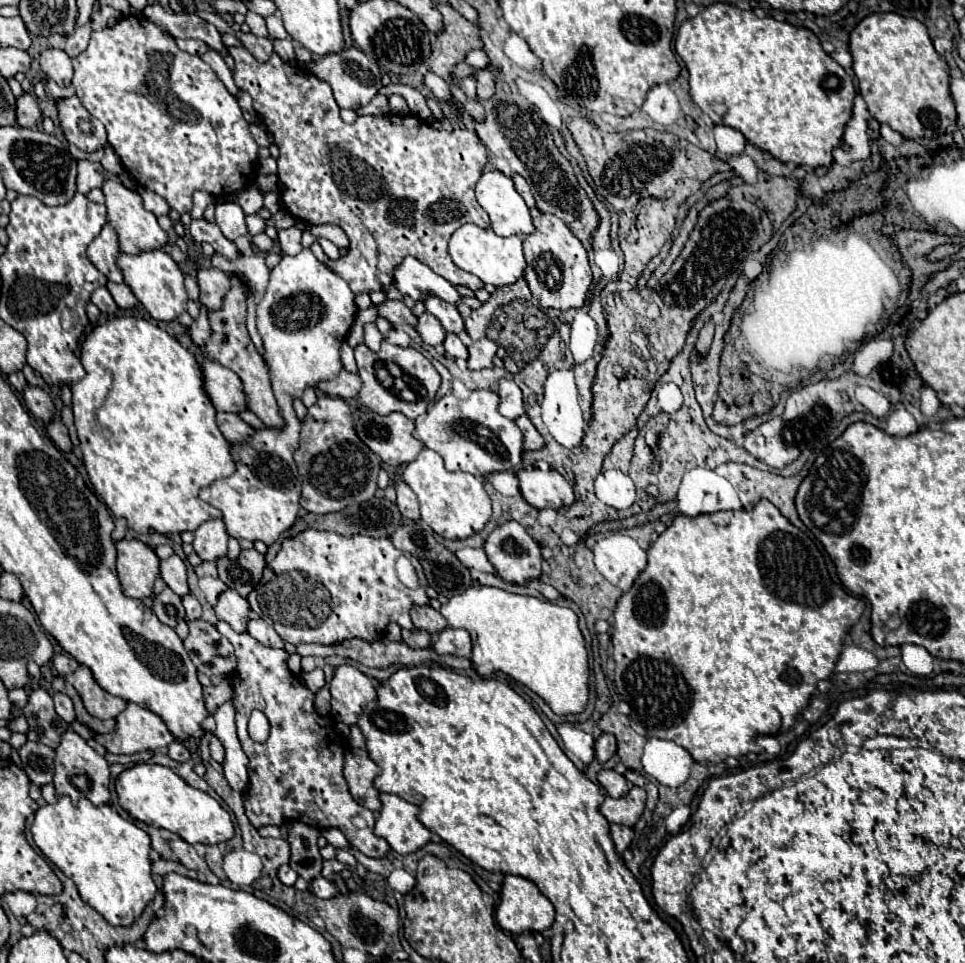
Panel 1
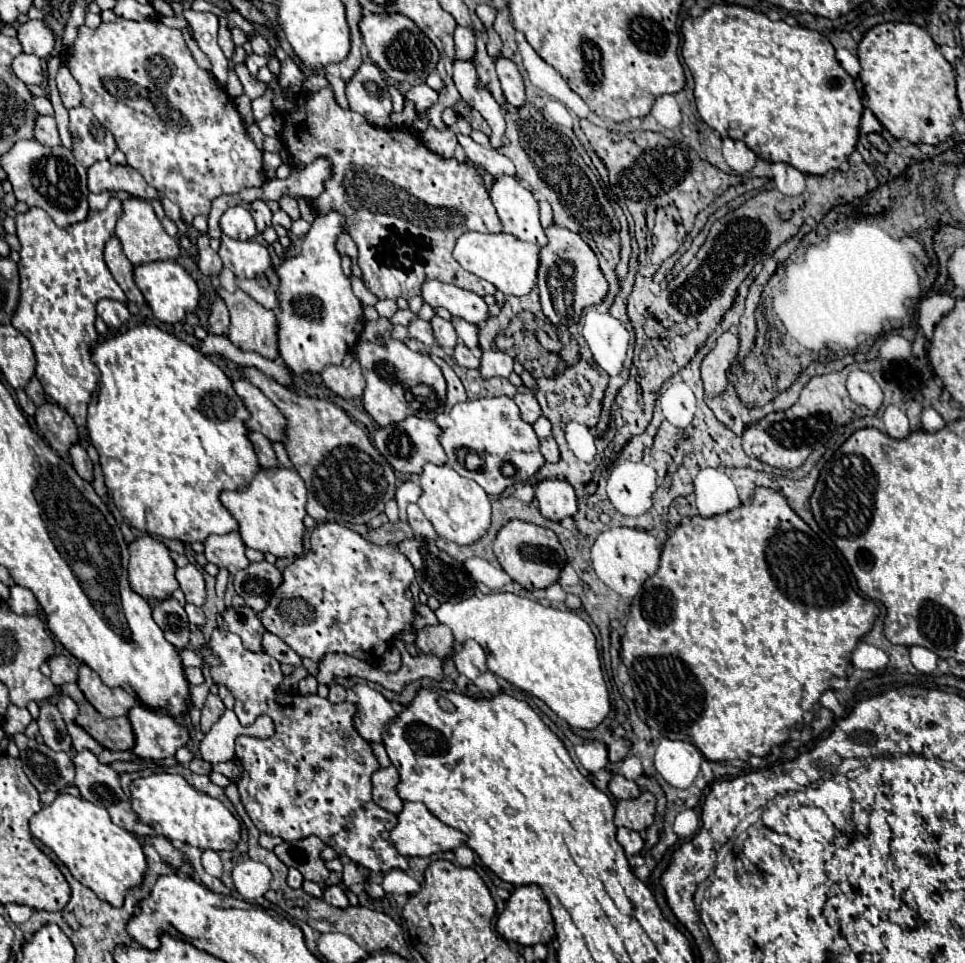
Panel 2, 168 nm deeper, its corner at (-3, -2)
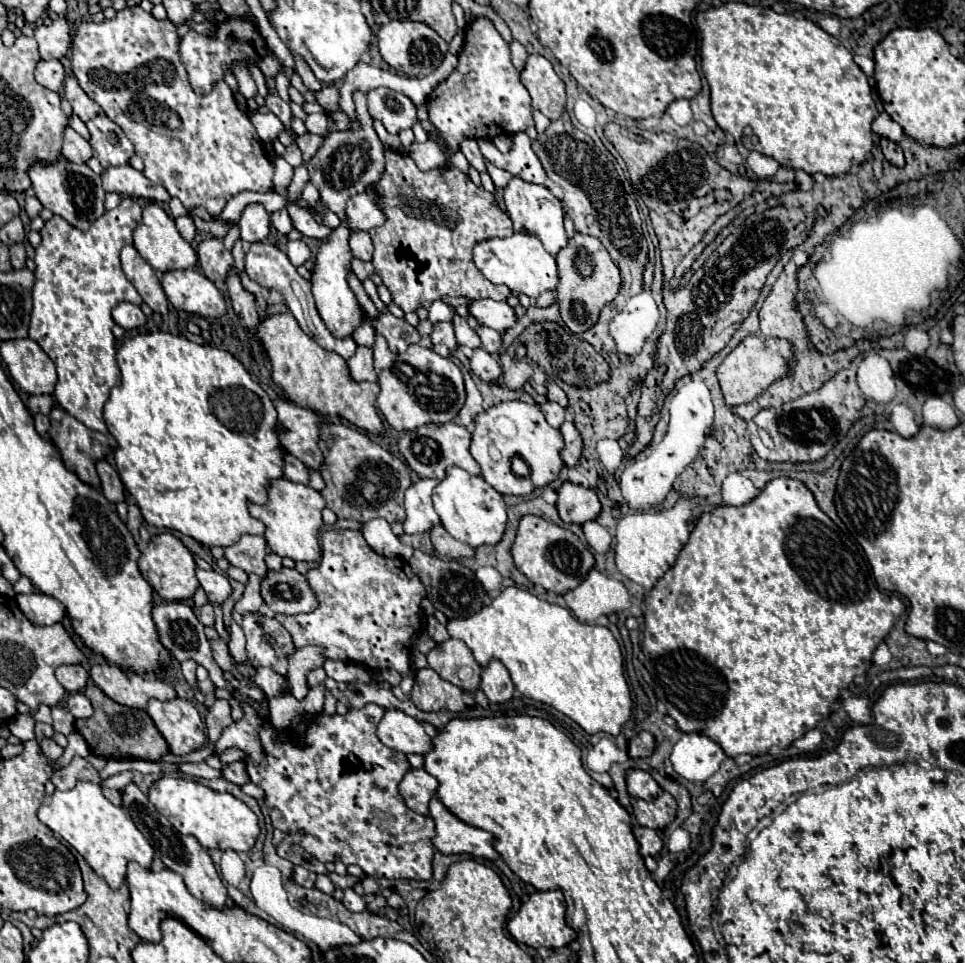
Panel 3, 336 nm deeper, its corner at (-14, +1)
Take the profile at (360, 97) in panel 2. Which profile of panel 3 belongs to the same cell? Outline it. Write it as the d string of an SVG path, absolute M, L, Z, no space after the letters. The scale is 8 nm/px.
M376 88L366 94L368 112L380 120L390 134L398 134L416 124L416 106L410 98L390 88Z

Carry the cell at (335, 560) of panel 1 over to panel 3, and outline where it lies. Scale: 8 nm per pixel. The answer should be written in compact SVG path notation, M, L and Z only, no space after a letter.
M330 530L322 534L320 540L322 546L322 560L316 568L308 570L306 578L320 602L320 606L310 614L276 614L276 620L288 630L292 636L296 648L302 646L324 646L326 658L342 660L342 662L354 662L360 666L366 666L370 670L382 670L382 668L394 668L402 674L402 682L394 688L394 696L398 700L410 700L410 692L414 686L414 674L410 668L410 648L412 638L416 632L420 632L420 602L424 598L424 586L412 574L410 566L404 564L400 558L384 558L376 554L372 548L366 546L364 536L358 530Z

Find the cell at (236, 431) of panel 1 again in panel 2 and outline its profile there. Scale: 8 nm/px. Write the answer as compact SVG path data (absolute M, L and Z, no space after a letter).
M251 431L249 441L251 441L253 449L255 449L255 455L257 455L261 467L277 467L277 457L275 457L275 451L271 447L271 441L263 433Z

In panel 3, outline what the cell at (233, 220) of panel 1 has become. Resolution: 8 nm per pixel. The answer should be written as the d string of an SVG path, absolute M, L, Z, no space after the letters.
M250 204L242 212L238 226L240 226L242 240L262 242L270 234L270 214L264 210L262 204Z

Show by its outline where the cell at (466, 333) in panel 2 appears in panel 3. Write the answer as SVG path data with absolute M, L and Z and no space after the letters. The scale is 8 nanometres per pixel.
M482 326L476 332L478 332L480 340L482 340L484 350L488 350L492 356L496 356L500 352L500 346L502 346L502 334L496 332L496 330L492 330L492 328L486 328L486 326Z

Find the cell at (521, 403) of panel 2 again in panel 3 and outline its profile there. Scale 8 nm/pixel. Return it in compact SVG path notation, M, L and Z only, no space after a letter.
M544 402L542 404L542 412L544 412L544 416L546 416L550 426L554 426L554 428L562 426L562 422L564 422L564 408L560 404L556 404L556 402Z

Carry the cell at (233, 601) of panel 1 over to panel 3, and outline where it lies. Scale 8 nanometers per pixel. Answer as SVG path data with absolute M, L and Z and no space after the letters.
M246 614L242 630L246 634L246 650L252 666L266 666L280 676L288 676L288 656L296 652L296 646L284 626L262 614Z

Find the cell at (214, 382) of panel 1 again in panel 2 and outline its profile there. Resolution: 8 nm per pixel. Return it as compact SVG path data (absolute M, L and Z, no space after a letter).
M235 379L233 389L251 413L245 427L249 427L249 431L261 431L271 441L283 441L285 419L281 417L279 409L247 379Z

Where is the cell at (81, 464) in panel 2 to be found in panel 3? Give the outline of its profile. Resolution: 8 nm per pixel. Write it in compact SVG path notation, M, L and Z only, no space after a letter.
M106 460L98 462L96 470L98 470L100 480L102 480L102 492L104 492L104 496L106 496L110 502L114 502L114 504L124 502L124 500L126 500L126 496L124 496L124 484L122 484L118 472L116 472Z

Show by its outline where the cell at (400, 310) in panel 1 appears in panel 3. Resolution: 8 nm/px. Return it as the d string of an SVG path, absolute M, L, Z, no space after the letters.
M436 322L434 332L430 334L430 340L432 340L432 344L444 344L450 350L458 348L458 342L454 338L454 330L452 330L450 322Z

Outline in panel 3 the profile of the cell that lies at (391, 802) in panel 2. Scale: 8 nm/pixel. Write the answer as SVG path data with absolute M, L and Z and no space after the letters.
M410 770L400 782L400 792L404 794L406 804L418 814L428 814L428 802L436 794L436 778L426 770Z

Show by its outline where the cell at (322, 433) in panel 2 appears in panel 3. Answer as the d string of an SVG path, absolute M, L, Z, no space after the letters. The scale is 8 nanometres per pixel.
M342 422L324 424L320 450L324 454L322 478L326 488L322 496L326 506L338 516L354 522L368 522L370 518L384 518L388 524L404 522L404 492L412 484L410 468L384 450L380 444L372 442L366 434L344 426Z

